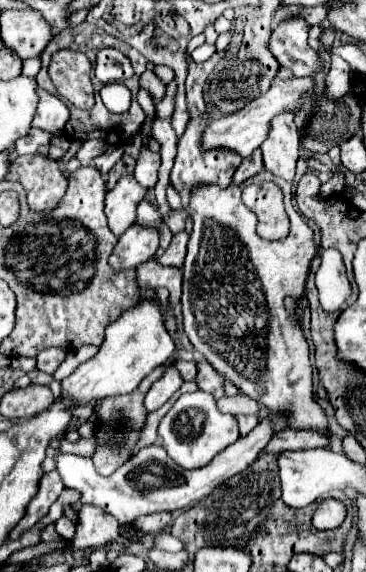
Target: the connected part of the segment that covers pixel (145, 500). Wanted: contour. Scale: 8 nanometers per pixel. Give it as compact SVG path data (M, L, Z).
M263 418L249 436L239 438L235 444L221 450L221 454L217 454L217 458L213 458L209 462L209 466L203 466L197 470L185 470L185 468L177 466L169 458L169 454L165 454L165 450L161 446L141 448L137 452L137 456L127 460L109 478L103 478L101 474L97 474L91 458L85 458L85 456L59 452L55 456L55 464L57 464L57 472L61 474L63 484L81 492L81 500L73 506L75 512L83 504L93 504L93 506L101 506L111 516L115 516L119 520L119 524L129 524L137 516L163 512L163 510L171 510L171 512L181 510L181 508L189 506L191 502L197 502L197 500L209 496L217 486L227 482L237 472L245 470L257 458L257 454L267 446L271 436L273 436L273 426L267 418Z

